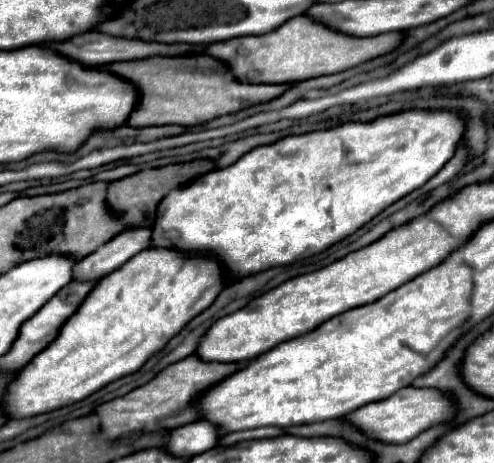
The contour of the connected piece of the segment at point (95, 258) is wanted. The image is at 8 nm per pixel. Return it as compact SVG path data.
M128 228L120 232L116 238L100 246L100 250L92 252L88 258L82 258L78 262L78 272L74 280L94 280L110 274L120 264L146 250L150 238L152 228Z

